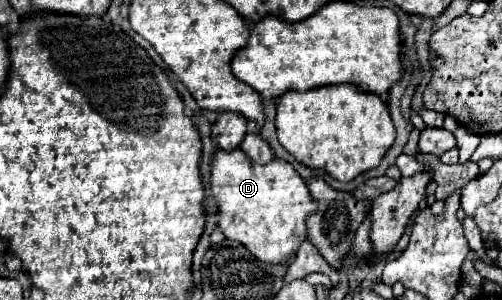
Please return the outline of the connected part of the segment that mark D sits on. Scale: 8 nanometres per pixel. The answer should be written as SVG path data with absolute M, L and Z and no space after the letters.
M218 149L210 159L210 191L216 201L216 225L226 239L242 243L264 263L290 263L292 253L306 239L304 219L316 211L306 181L284 159L266 165L252 163L242 149Z

